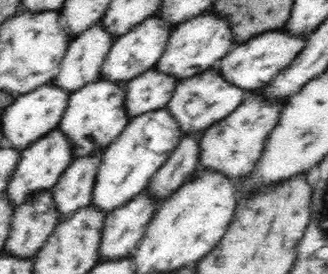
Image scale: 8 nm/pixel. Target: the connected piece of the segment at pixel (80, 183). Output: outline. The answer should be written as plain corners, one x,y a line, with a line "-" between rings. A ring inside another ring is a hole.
100,148
90,156
75,158
52,188
51,195
59,212
59,222
66,220
76,210
90,206
103,150

